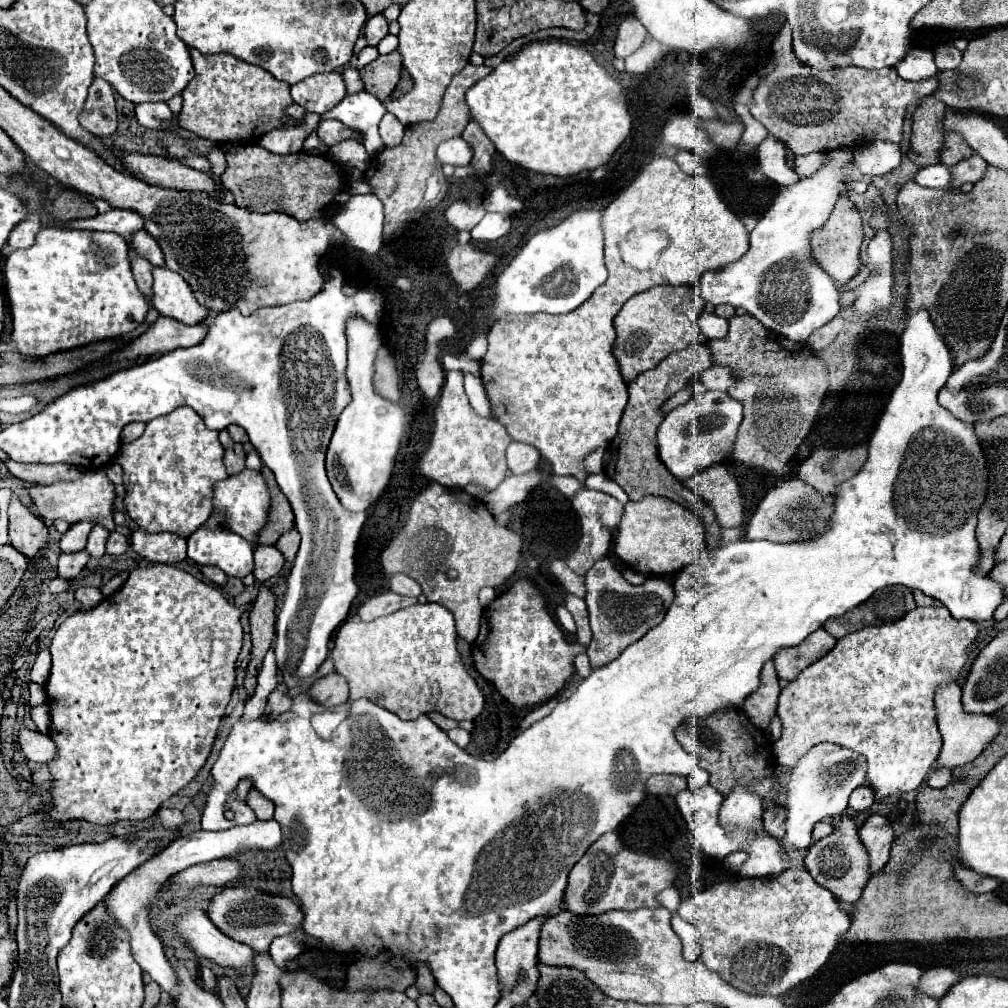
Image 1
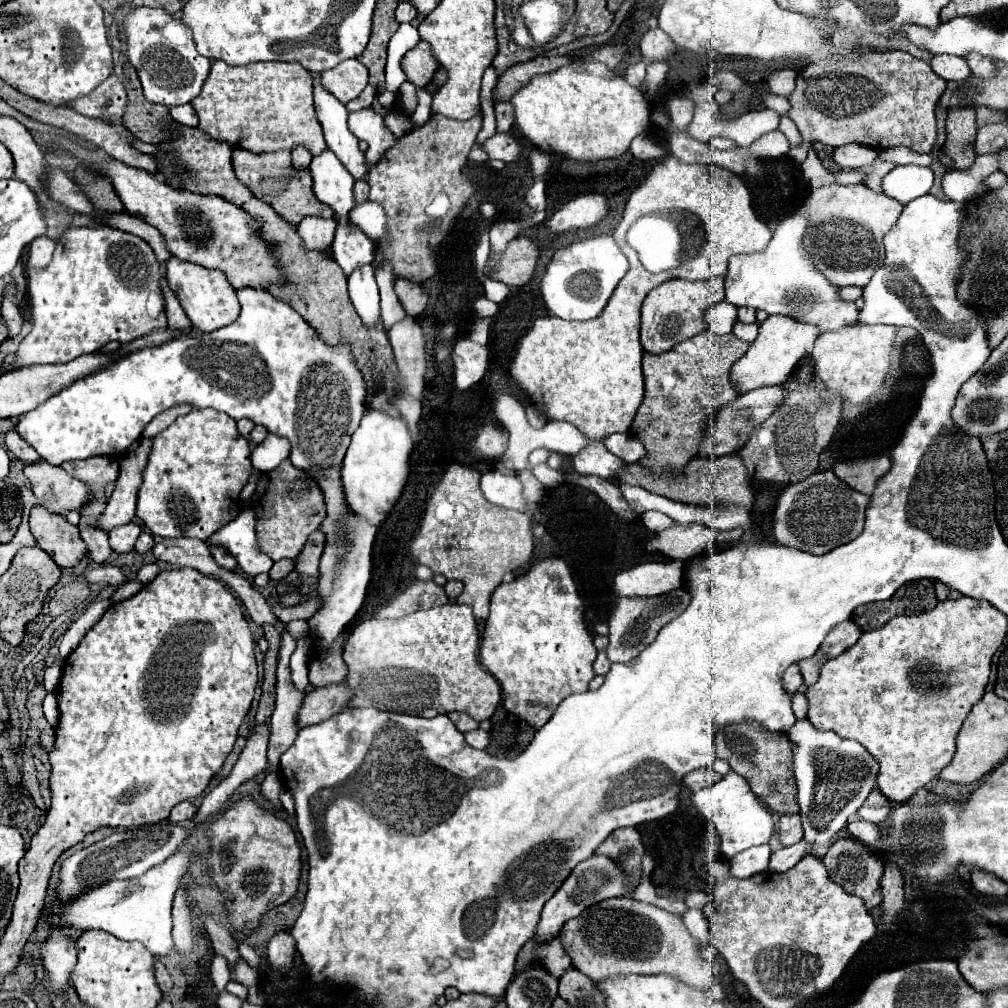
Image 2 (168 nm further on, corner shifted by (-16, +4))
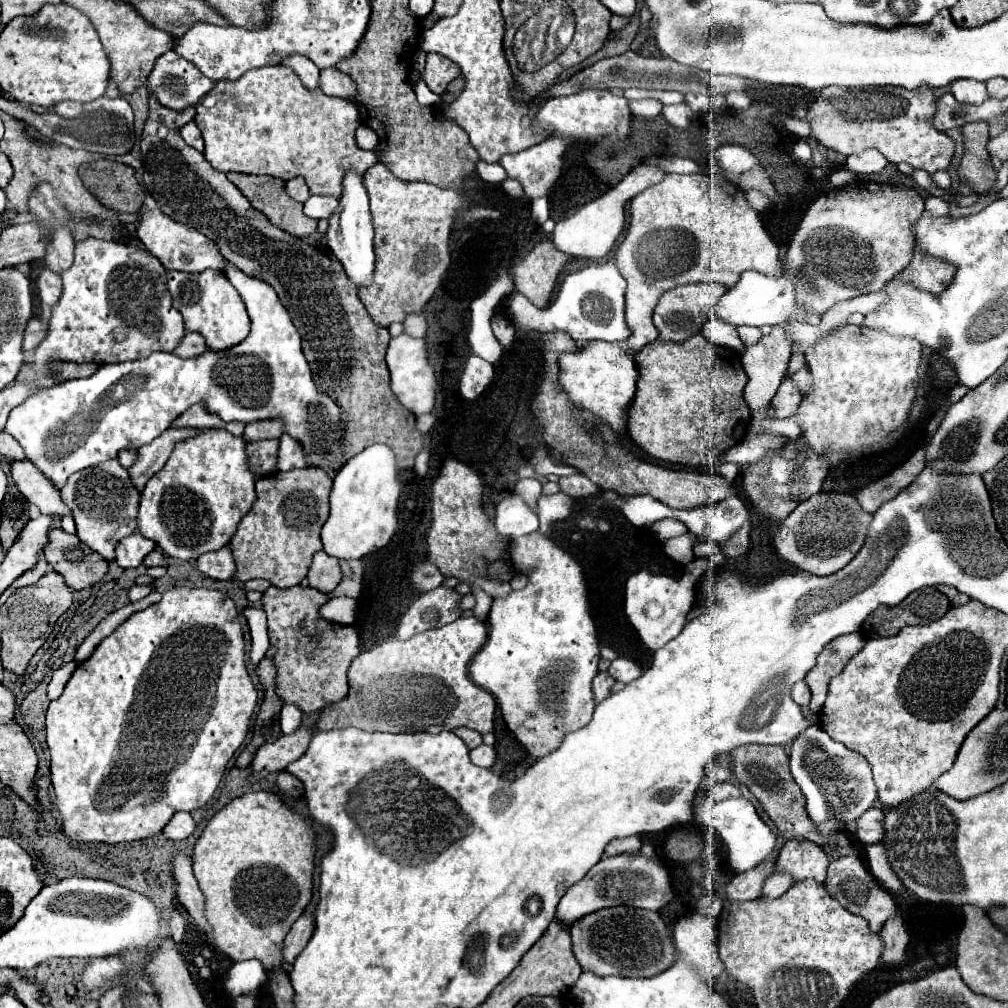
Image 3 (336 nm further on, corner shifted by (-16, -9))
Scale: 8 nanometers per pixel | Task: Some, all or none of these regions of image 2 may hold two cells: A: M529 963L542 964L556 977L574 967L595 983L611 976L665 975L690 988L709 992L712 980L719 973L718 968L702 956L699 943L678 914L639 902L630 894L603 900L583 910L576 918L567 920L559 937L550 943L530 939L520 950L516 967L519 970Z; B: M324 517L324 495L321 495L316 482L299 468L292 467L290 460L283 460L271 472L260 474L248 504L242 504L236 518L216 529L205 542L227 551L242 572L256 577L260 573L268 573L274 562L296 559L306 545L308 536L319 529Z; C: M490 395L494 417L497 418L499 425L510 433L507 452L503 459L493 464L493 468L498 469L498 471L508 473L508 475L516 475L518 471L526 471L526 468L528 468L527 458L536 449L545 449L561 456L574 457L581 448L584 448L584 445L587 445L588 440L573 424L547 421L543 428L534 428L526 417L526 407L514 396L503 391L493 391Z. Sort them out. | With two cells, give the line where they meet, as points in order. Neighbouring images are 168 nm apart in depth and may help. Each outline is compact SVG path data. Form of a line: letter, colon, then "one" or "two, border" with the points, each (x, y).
A: two, border (559, 937), (559, 941), (572, 966)
B: two, border (248, 504), (255, 516), (257, 544), (274, 561)
C: one

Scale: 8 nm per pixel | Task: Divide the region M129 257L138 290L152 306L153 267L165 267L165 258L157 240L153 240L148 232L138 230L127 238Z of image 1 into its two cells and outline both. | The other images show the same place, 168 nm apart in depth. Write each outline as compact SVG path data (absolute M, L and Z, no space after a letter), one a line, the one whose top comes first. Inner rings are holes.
M144 229L134 232L127 238L127 241L129 245L132 245L136 254L148 260L152 267L165 267L165 258L160 245Z
M129 245L129 257L132 272L135 278L135 282L138 285L138 290L146 298L147 302L152 306L152 297L153 297L153 275L152 275L152 264L145 258L138 256L132 248L132 245Z

